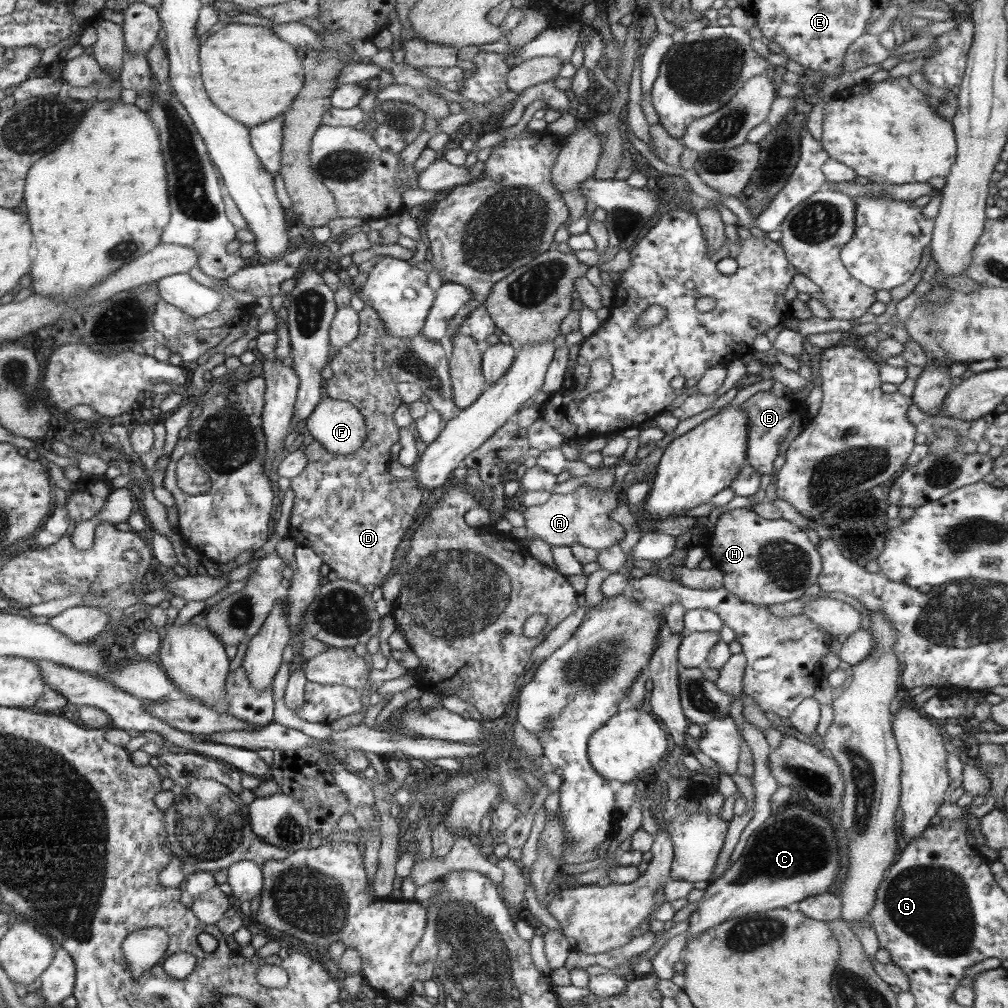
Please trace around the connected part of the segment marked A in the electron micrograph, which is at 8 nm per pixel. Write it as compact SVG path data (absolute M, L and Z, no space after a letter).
M582 484L570 494L551 495L541 506L526 507L522 514L526 521L525 528L544 542L548 542L550 546L572 546L578 543L600 551L619 544L625 537L622 525L610 519L610 513L616 507L618 507L617 488L599 490L588 484Z

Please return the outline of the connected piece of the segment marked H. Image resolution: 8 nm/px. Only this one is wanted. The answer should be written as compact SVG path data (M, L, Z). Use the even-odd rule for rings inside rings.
M750 509L720 514L714 532L702 541L707 557L724 575L724 588L740 600L764 607L804 598L806 588L816 582L824 568L814 544L800 527L785 518L766 520Z

